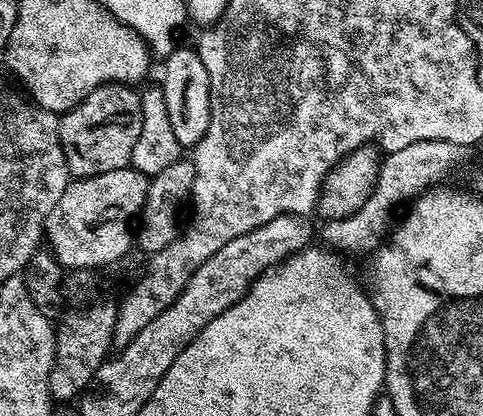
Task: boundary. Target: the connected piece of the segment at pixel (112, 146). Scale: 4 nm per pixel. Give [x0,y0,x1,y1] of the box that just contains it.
[59,84,142,179]

